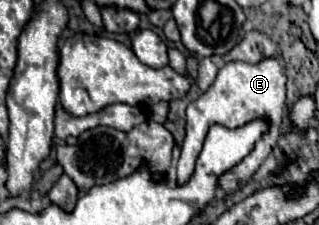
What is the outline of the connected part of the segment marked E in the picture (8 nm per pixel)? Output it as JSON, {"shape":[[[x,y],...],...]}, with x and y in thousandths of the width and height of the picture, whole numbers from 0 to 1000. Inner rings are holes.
{"shape":[[[834,258],[815,284],[765,284],[765,276],[727,276],[708,284],[671,373],[608,453],[596,453],[583,489],[583,613],[571,631],[571,684],[558,711],[558,764],[552,764],[552,818],[583,818],[608,764],[614,702],[633,667],[639,613],[652,596],[652,569],[671,551],[696,551],[702,569],[746,569],[759,551],[777,551],[790,533],[828,524],[840,542],[840,587],[803,631],[784,693],[752,711],[721,764],[702,764],[683,791],[683,836],[702,862],[734,862],[752,844],[815,747],[815,729],[840,702],[853,658],[865,649],[878,613],[878,542],[890,516],[890,444],[897,444],[897,329],[878,258]]]}

